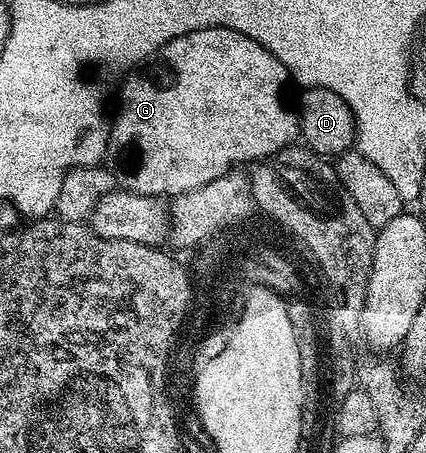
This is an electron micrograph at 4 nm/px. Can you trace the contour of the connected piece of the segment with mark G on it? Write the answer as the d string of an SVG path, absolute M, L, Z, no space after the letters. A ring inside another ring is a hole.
M230 28L195 30L167 42L159 56L173 71L173 84L160 88L147 77L133 74L119 88L121 101L117 104L117 117L111 120L108 155L117 156L124 148L137 151L130 168L115 172L116 183L124 191L144 196L164 197L165 192L170 197L179 196L224 177L232 164L252 165L270 159L298 139L298 113L285 105L285 87L291 84L289 71L271 50L259 46L247 34ZM169 164L177 164L177 168L169 169ZM148 167L154 168L153 176L149 176Z

